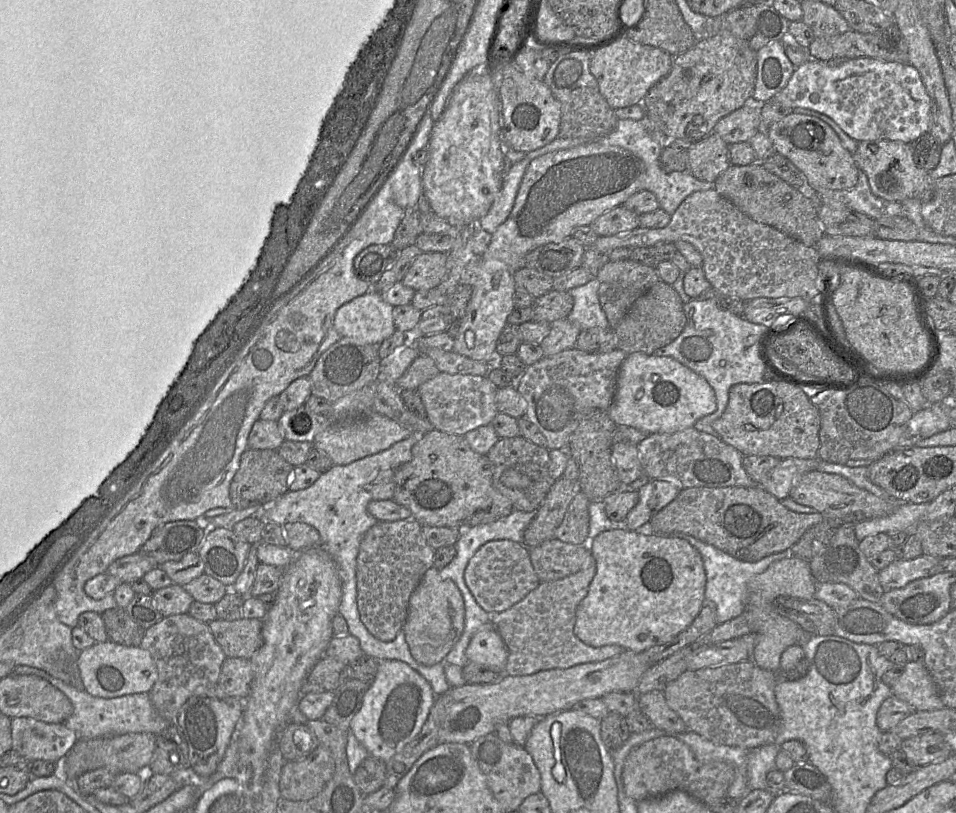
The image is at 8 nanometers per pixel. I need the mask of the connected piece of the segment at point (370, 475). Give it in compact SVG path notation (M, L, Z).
M412 432L407 438L393 444L390 448L364 457L346 465L333 465L309 487L301 490L288 490L274 502L264 505L263 521L282 526L290 522L304 522L319 532L322 546L334 559L342 582L342 599L339 614L347 621L349 633L357 637L364 654L377 660L399 660L408 664L430 684L436 696L442 696L450 688L444 672L444 664L426 666L418 663L412 656L405 634L401 630L392 641L382 641L373 636L360 618L357 605L357 556L360 542L365 533L379 521L369 513L367 506L372 501L371 483L381 470L396 470L412 459L412 448L419 441L420 434Z

